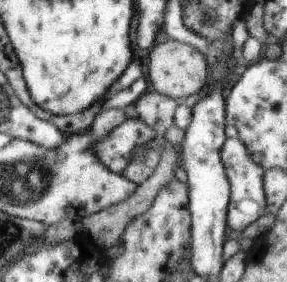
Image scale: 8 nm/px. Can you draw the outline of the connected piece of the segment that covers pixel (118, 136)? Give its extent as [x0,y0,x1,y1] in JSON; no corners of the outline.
[93,116,156,174]

